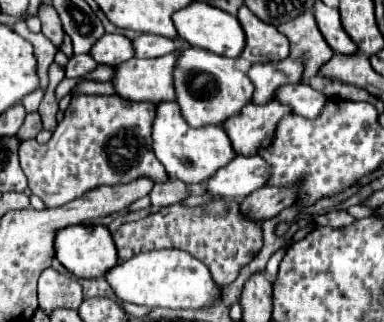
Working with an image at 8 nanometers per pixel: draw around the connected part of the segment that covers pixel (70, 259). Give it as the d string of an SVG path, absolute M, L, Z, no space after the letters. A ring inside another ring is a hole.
M70 225L62 231L58 231L54 239L54 251L56 259L74 275L80 279L98 279L104 277L112 267L118 265L118 251L112 241L112 233L104 225Z

